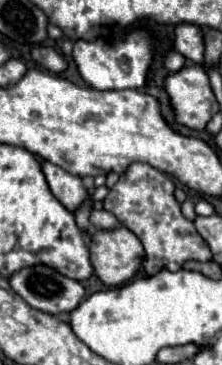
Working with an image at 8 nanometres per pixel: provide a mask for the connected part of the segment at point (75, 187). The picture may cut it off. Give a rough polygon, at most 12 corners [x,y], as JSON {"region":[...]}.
{"region":[[43,163],[51,193],[75,213],[89,201],[83,179]]}

